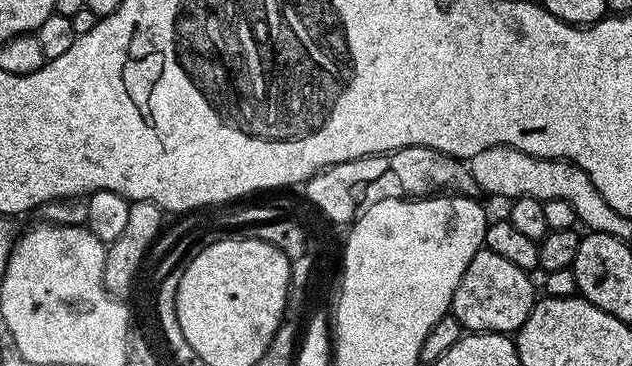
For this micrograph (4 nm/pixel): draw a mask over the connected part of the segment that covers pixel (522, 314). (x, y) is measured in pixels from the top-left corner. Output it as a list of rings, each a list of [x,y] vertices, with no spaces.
[[[479,250],[463,273],[453,294],[451,313],[469,333],[516,333],[533,311],[535,294],[530,272],[511,265],[499,253]]]

